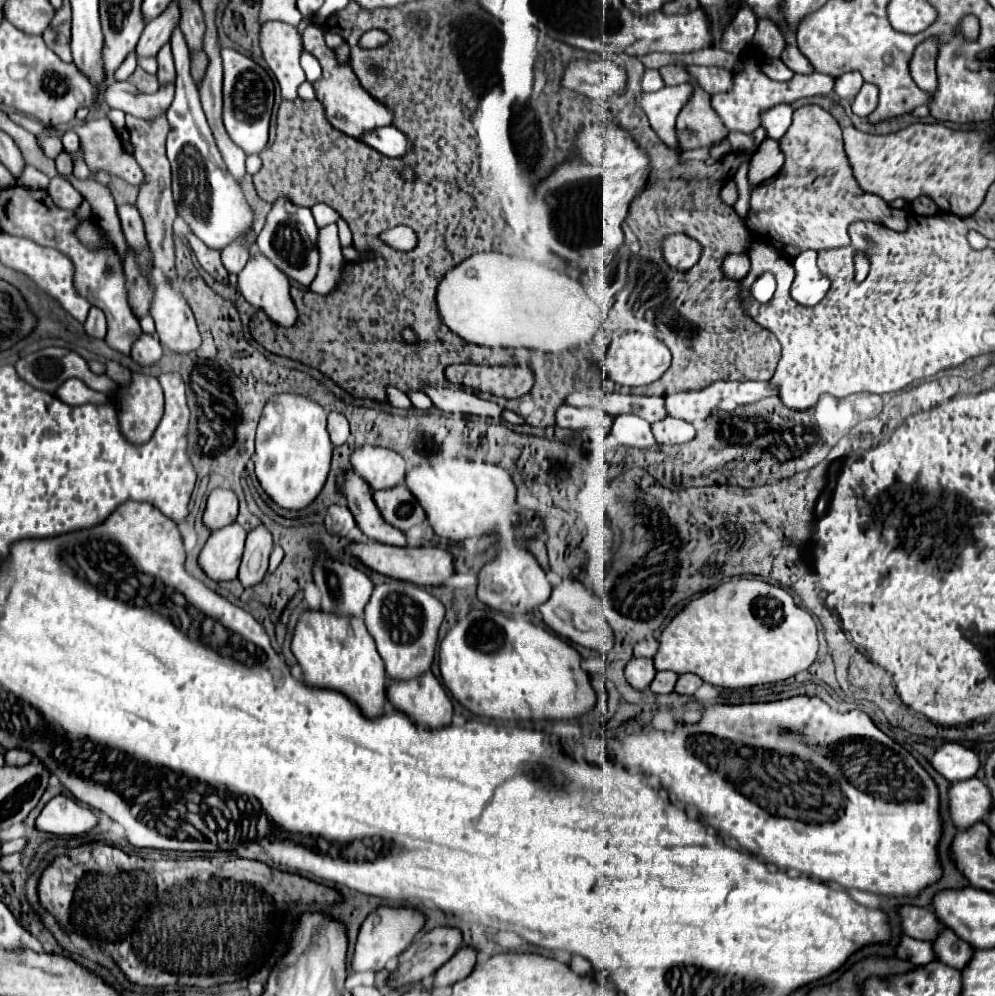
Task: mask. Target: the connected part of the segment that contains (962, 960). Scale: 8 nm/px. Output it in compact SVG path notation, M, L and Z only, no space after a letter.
M949 928L939 930L939 934L931 942L931 946L933 946L933 954L937 960L941 960L943 964L949 964L957 970L961 970L969 962L971 946L965 940L957 938Z

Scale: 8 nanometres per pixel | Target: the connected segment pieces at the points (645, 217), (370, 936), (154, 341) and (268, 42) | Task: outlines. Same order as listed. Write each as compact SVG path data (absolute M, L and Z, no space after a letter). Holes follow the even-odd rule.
M615 54L613 62L625 68L627 88L605 102L609 118L639 142L651 164L647 184L643 192L633 198L623 222L623 248L627 254L627 266L649 264L647 284L653 282L653 290L651 286L645 286L641 302L635 302L637 306L631 306L629 314L623 316L623 330L651 332L661 338L673 354L669 370L659 380L641 388L625 388L623 392L667 396L681 390L697 390L715 380L769 380L781 358L781 344L771 332L743 314L739 282L727 280L721 272L723 256L747 252L751 248L751 234L745 222L719 198L723 184L737 172L741 162L749 160L749 156L743 152L731 152L713 166L707 166L701 160L683 162L677 150L669 150L669 146L657 138L645 112L635 104L635 94L641 92L639 78L643 74L643 64L627 54ZM677 232L695 238L703 246L699 262L687 272L675 272L661 256L661 238Z
M387 906L387 908L375 910L373 914L369 914L369 918L363 922L363 926L359 930L351 970L353 972L365 972L365 970L379 972L379 970L383 970L387 966L387 962L397 958L413 942L413 938L423 928L423 922L425 922L425 916L419 914L417 910L411 910L411 908L389 908Z
M141 334L131 348L131 356L133 360L137 360L139 364L153 364L161 358L163 348L159 344L159 338L155 334Z
M265 22L261 28L261 50L281 86L281 98L297 98L297 88L305 82L305 72L299 64L303 52L299 28L285 22Z

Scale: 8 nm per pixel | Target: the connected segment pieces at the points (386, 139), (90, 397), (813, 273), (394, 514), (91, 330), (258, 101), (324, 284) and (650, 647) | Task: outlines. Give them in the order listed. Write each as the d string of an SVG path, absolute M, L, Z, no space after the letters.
M385 126L385 128L377 128L369 134L365 134L365 138L361 138L365 144L373 146L377 152L391 156L391 158L403 158L405 154L409 154L413 150L413 142L409 140L407 134L403 134L401 130L397 130L395 126Z
M70 378L61 384L61 388L55 392L55 396L69 404L69 406L81 406L87 402L105 402L107 398L111 398L109 394L101 394L89 388L83 381L78 378Z
M805 250L801 252L795 260L795 282L791 286L791 296L795 302L813 306L817 304L829 290L831 282L819 272L817 268L817 252L815 250Z
M401 482L389 490L373 492L373 500L381 512L381 516L395 528L407 532L411 526L425 520L425 510L417 502L417 498L409 492L409 488Z
M91 308L89 310L89 316L85 320L85 332L89 336L95 336L95 338L105 338L107 320L105 320L105 314L99 308Z
M223 48L223 122L231 140L243 148L245 154L259 154L269 138L269 120L273 108L273 80L249 56Z
M329 224L319 230L317 248L319 248L319 270L309 288L317 294L329 294L335 288L337 280L341 278L341 266L345 264L341 244L337 238L337 224Z
M645 638L641 642L637 642L637 646L633 648L633 654L635 656L647 656L647 658L653 658L657 650L657 640L655 638Z

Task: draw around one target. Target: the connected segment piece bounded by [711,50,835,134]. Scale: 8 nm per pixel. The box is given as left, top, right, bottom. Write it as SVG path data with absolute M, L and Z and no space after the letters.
M749 50L743 58L739 58L733 66L733 86L729 92L713 94L711 106L723 120L725 128L729 132L753 132L759 128L759 112L767 110L771 106L783 104L783 102L795 102L805 96L817 96L817 94L829 94L835 86L835 78L820 73L813 73L811 78L793 78L791 82L775 82L761 70L761 54L755 50Z

